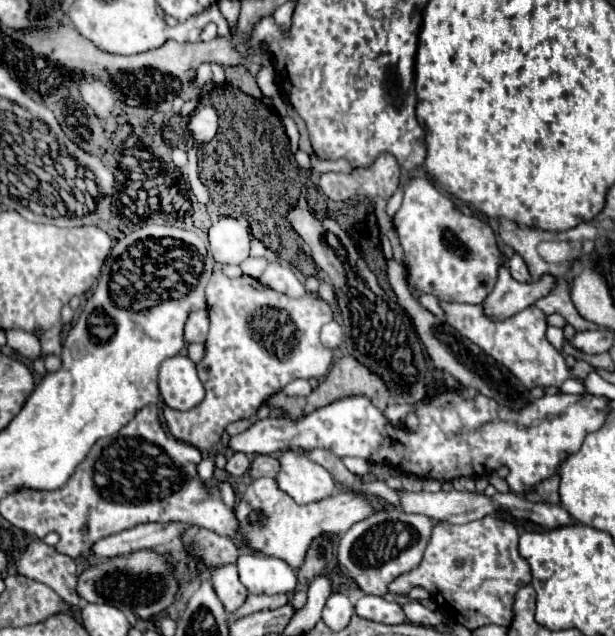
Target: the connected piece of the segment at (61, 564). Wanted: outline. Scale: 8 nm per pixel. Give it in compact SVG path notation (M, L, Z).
M42 540L30 542L30 548L26 548L26 552L16 560L16 572L50 586L68 604L80 604L80 596L76 592L76 562L64 554L58 554Z

